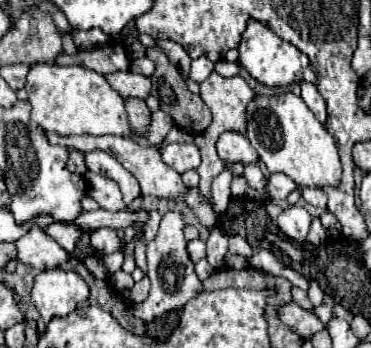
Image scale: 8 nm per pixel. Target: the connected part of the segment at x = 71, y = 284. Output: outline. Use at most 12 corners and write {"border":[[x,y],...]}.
{"border":[[76,272],[34,276],[30,300],[42,316],[64,316],[88,300]]}

